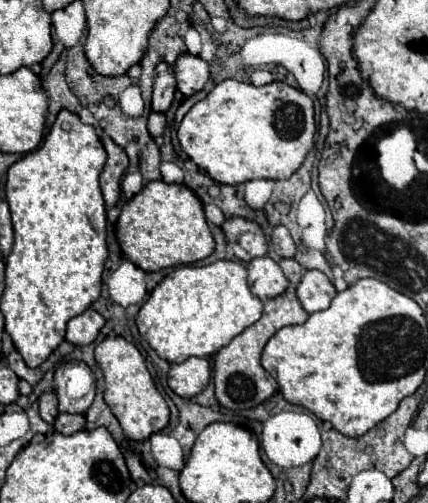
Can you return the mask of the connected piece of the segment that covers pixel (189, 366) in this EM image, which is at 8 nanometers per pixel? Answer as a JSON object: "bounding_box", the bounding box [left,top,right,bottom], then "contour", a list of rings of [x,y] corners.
{"bounding_box":[168,357,210,399],"contour":[[[190,357],[184,363],[172,365],[168,373],[170,389],[186,399],[204,391],[208,381],[210,381],[210,363],[204,357]]]}

